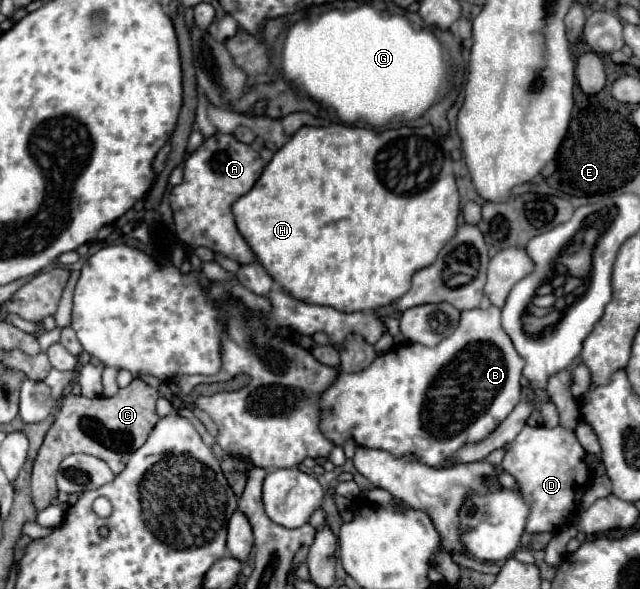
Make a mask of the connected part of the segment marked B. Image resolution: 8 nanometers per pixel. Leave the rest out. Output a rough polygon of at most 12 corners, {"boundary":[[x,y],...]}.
{"boundary":[[500,310],[400,344],[320,394],[336,446],[432,468],[522,396]]}

